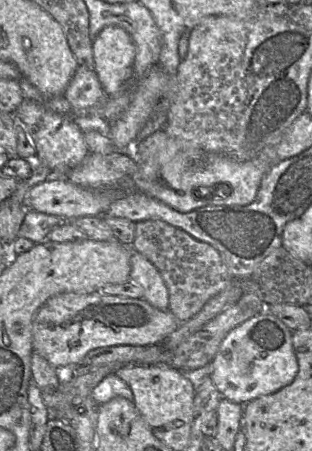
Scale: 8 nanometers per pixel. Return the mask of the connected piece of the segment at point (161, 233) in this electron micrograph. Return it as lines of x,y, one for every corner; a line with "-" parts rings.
160,220
137,222
131,247
144,255
161,274
169,296
168,310
180,324
194,317
210,298
235,280
230,276
218,251
211,245

